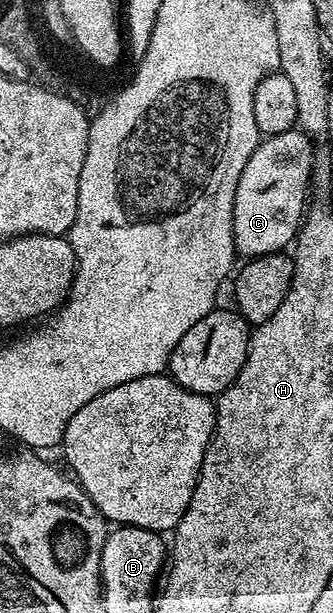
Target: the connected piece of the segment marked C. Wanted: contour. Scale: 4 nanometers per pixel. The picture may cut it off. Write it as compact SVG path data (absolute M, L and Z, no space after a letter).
M292 130L289 132L282 132L281 134L277 134L276 136L268 136L266 138L260 139L259 145L257 146L257 150L253 150L253 154L249 158L249 162L245 162L245 170L241 170L241 178L237 182L237 194L233 198L233 238L235 239L235 251L238 253L240 257L243 258L250 258L253 256L264 256L265 254L273 254L274 252L283 252L284 249L294 241L295 237L299 234L299 226L303 222L303 218L305 215L305 209L308 207L309 204L309 195L307 196L307 188L309 192L309 185L311 184L311 167L313 166L313 162L315 161L315 150L316 145L313 143L312 137L308 136L306 132L302 130Z

